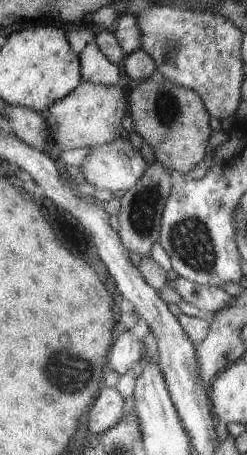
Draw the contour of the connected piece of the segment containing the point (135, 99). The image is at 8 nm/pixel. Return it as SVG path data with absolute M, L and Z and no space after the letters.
M152 76L137 83L127 93L126 106L129 107L127 115L131 117L133 130L143 138L143 142L151 146L153 159L171 171L176 178L184 177L188 170L200 165L200 161L206 155L206 144L209 135L214 129L211 129L209 125L210 116L204 109L201 99L193 91Z

